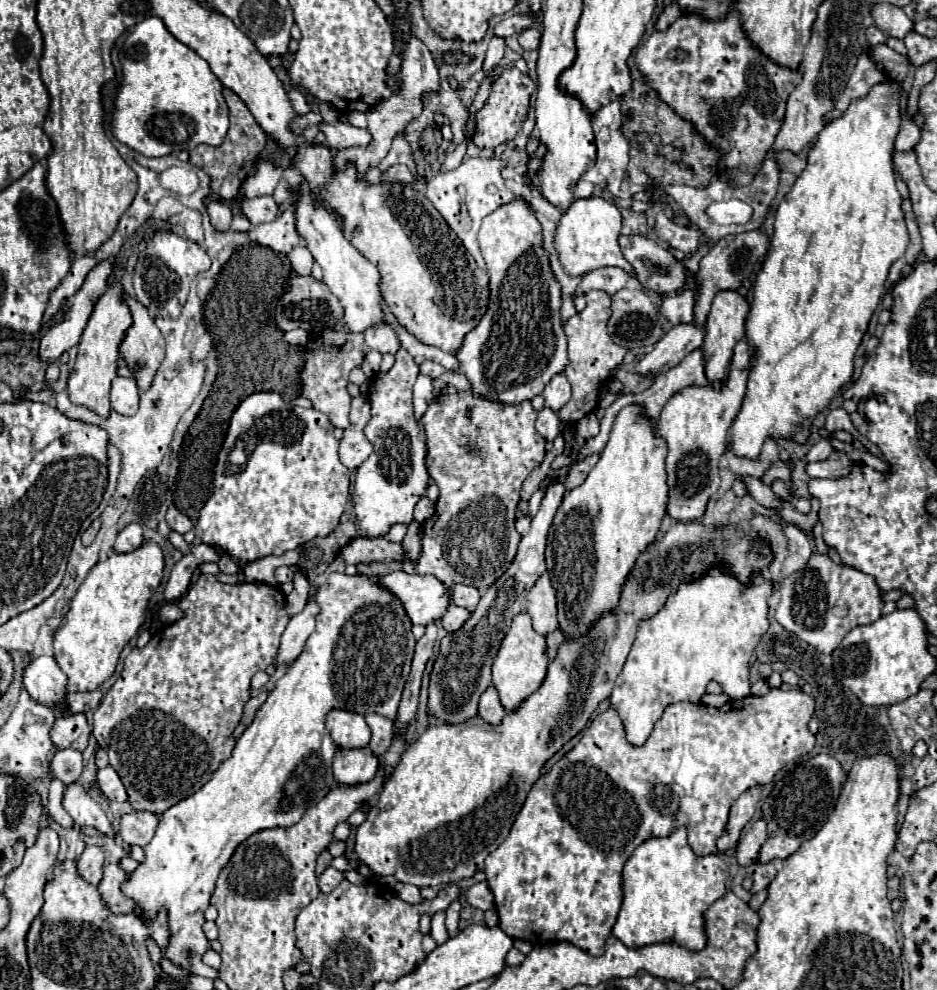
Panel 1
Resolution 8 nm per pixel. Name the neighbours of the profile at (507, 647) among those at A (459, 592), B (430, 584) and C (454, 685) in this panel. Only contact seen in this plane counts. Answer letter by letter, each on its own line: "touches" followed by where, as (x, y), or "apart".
A: apart
B: apart
C: touches (499, 646)

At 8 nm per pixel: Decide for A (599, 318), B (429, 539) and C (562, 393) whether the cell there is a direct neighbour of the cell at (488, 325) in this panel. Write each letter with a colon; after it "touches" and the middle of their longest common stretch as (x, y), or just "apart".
A: touches (567, 347)
B: touches (495, 400)
C: touches (550, 380)

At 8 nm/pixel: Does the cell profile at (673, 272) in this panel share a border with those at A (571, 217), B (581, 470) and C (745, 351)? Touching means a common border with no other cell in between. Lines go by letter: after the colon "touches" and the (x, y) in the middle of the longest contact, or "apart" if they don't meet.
A: touches (624, 257)
B: apart
C: apart

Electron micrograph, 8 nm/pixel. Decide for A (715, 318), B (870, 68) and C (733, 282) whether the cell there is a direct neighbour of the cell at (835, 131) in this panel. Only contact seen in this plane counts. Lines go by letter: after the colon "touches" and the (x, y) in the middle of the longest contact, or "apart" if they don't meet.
A: touches (746, 319)
B: touches (856, 98)
C: touches (767, 248)

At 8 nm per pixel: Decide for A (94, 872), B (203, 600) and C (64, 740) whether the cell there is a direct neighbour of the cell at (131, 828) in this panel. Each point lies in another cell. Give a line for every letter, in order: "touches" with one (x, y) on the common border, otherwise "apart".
A: apart
B: touches (147, 811)
C: apart

